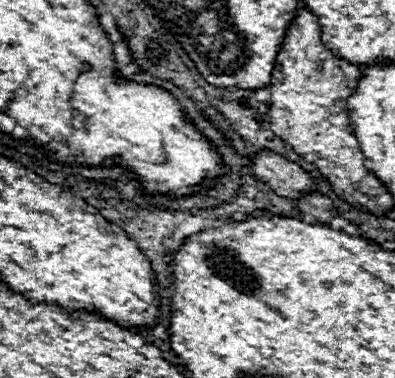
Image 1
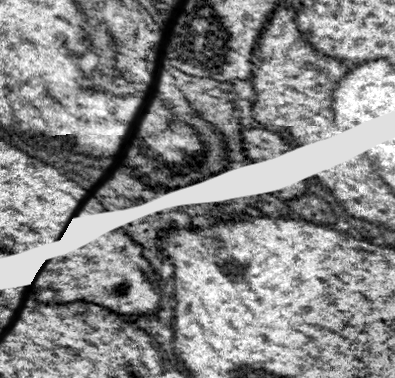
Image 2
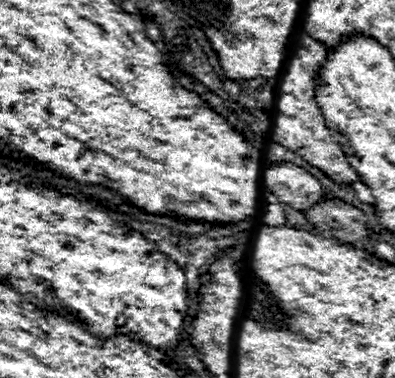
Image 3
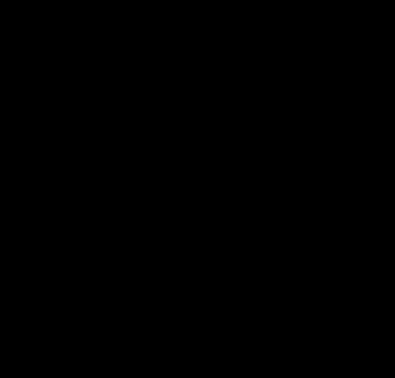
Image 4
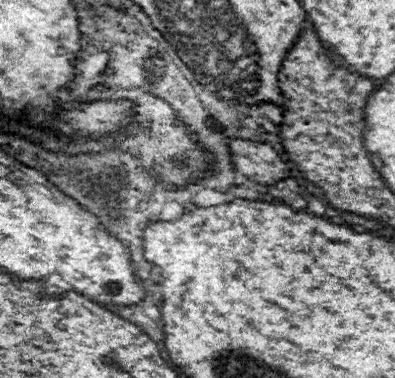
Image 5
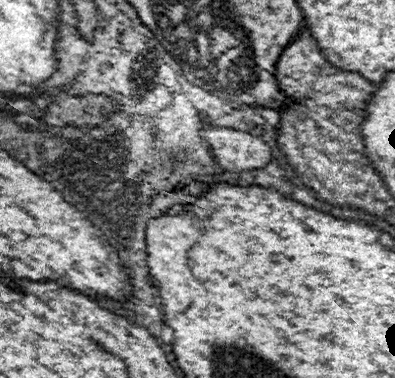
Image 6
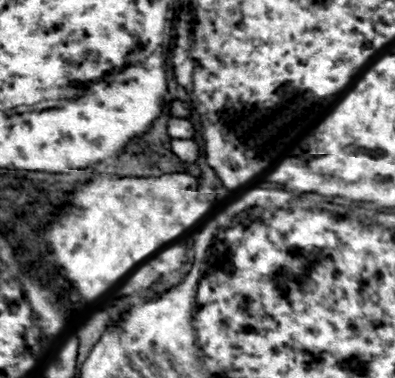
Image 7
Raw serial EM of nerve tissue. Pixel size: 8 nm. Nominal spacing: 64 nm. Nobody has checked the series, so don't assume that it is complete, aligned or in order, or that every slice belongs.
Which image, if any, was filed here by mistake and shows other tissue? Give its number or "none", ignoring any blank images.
7

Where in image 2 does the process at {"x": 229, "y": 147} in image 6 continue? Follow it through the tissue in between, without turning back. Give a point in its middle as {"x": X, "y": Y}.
{"x": 264, "y": 147}

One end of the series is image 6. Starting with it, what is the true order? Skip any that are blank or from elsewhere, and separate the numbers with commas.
6, 5, 2, 1, 3

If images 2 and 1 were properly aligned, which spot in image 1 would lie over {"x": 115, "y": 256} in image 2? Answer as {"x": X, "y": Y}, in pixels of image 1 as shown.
{"x": 107, "y": 253}

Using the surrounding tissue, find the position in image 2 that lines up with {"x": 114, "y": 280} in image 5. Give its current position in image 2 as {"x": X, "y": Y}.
{"x": 122, "y": 282}

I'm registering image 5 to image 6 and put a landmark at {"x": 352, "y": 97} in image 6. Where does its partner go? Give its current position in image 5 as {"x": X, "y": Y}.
{"x": 360, "y": 103}

